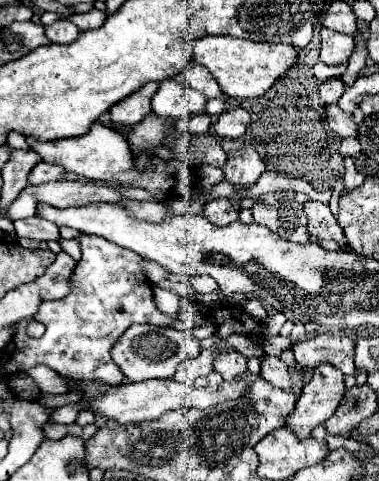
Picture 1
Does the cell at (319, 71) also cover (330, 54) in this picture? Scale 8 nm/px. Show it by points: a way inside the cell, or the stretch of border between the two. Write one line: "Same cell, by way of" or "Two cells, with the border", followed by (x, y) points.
Two cells, with the border (320, 61), (323, 64), (329, 66), (348, 65)

